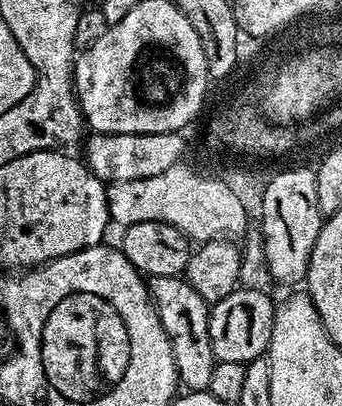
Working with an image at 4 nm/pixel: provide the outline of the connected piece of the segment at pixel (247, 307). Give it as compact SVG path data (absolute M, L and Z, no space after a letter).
M241 288L224 297L224 301L211 306L208 333L215 360L248 364L269 352L276 303L268 296L266 291Z

